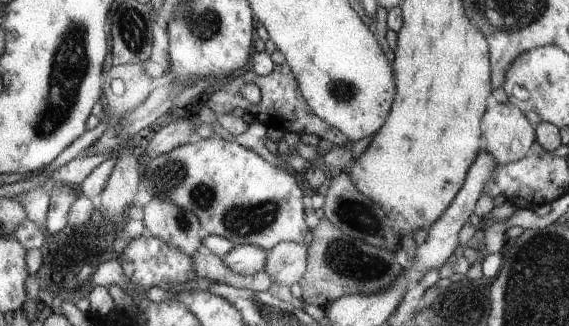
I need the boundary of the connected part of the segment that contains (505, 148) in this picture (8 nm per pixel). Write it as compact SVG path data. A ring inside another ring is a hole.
M492 101L484 114L482 126L485 145L497 165L521 160L535 142L535 128L528 115L509 102Z

